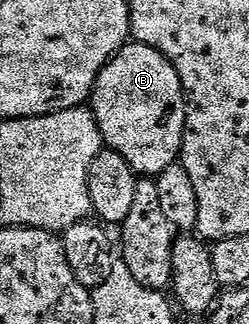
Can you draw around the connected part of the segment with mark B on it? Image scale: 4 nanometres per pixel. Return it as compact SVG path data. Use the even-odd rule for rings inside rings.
M129 43L116 54L115 57L109 61L107 67L100 73L99 80L96 81L96 87L94 90L95 96L91 98L90 108L96 115L96 120L100 122L100 132L105 138L110 140L111 148L115 149L117 153L123 155L126 159L126 163L130 163L130 167L138 175L143 175L145 178L152 179L159 175L162 171L166 171L166 167L177 164L178 158L181 156L184 148L184 134L190 124L190 105L186 100L186 86L182 80L182 75L176 66L164 57L156 49L150 48L149 45L141 45L139 43Z

